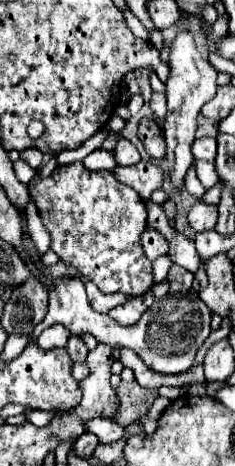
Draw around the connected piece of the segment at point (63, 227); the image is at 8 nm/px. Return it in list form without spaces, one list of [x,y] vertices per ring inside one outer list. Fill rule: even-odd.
[[[83,162],[57,166],[47,178],[43,178],[37,172],[33,180],[29,182],[29,194],[39,210],[39,216],[45,228],[51,234],[51,250],[63,262],[77,266],[77,272],[89,278],[101,292],[105,294],[125,292],[131,296],[141,296],[151,288],[153,266],[141,246],[141,234],[147,228],[147,208],[141,196],[133,188],[113,178],[113,172],[107,172],[107,170],[91,172],[83,166]]]

